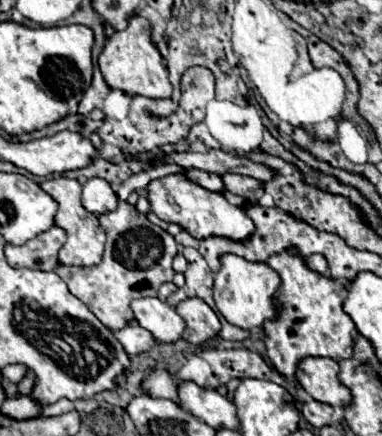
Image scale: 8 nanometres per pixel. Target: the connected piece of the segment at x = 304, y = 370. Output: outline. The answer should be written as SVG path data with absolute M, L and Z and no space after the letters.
M306 357L296 371L296 379L304 391L320 403L332 407L346 407L352 401L352 395L344 383L338 379L340 367L334 359L328 357Z

